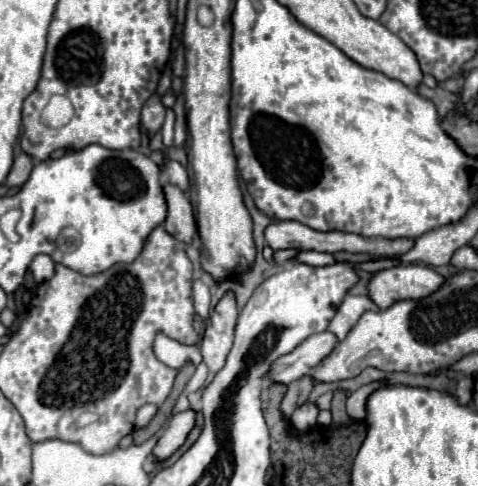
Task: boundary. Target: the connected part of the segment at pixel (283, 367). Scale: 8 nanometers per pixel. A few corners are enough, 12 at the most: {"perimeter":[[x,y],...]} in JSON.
{"perimeter":[[331,331],[315,333],[279,357],[269,377],[291,383],[311,373],[337,345]]}

